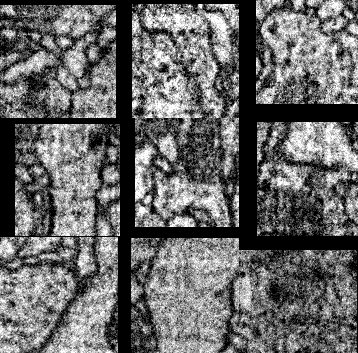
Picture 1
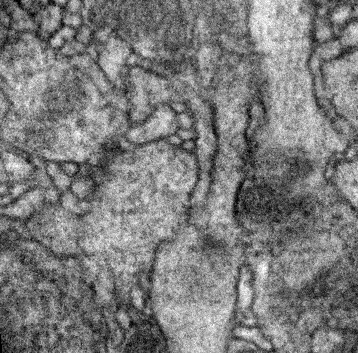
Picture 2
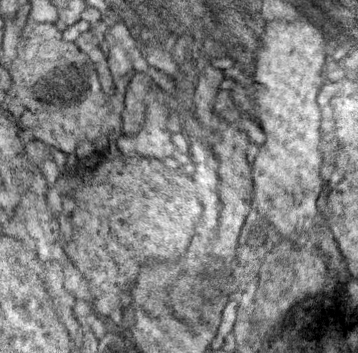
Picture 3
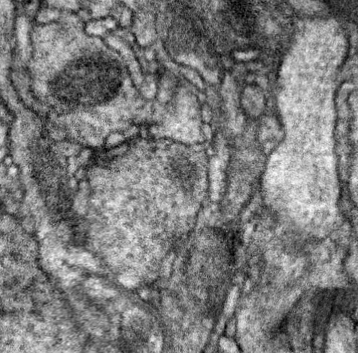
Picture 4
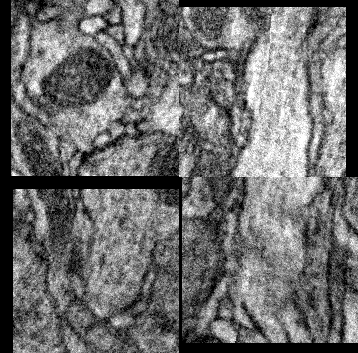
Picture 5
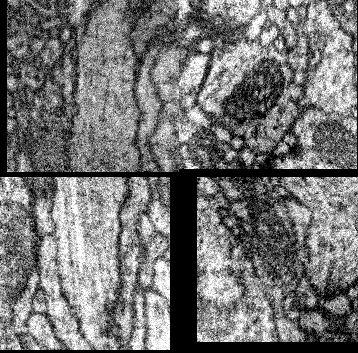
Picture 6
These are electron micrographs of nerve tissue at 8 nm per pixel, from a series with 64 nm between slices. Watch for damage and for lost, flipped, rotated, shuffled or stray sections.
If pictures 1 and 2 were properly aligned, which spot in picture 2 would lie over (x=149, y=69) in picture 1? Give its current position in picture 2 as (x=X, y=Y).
(x=34, y=318)

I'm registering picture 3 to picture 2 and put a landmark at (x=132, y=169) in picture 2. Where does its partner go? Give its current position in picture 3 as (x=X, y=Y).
(x=122, y=180)

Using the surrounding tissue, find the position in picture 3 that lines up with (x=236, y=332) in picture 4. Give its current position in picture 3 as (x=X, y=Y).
(x=235, y=344)

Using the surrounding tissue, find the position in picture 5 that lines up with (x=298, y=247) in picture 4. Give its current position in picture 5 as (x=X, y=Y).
(x=284, y=213)

